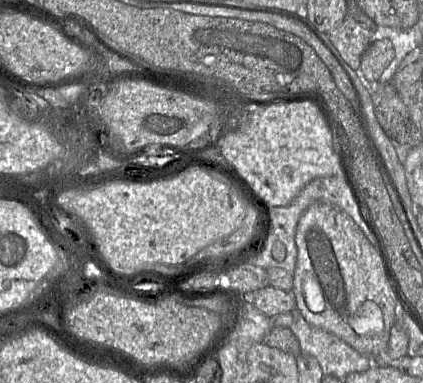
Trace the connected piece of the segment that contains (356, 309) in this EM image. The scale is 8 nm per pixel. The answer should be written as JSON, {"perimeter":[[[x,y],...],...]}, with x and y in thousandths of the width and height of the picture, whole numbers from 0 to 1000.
{"perimeter":[[[766,527],[738,530],[712,561],[697,632],[702,679],[690,762],[723,838],[889,940],[882,956],[924,956],[936,937],[920,935],[915,914],[943,789],[889,645],[827,564]]]}

